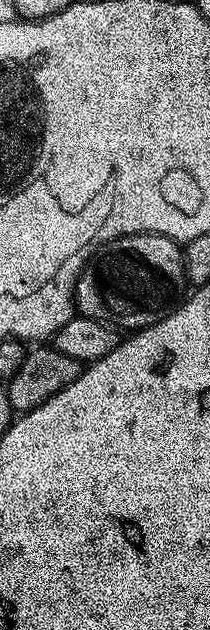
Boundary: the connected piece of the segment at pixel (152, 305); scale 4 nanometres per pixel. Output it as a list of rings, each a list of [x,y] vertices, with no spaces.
[[[138,233],[135,237],[120,237],[111,241],[97,252],[83,267],[82,274],[76,277],[74,304],[81,316],[92,321],[109,323],[119,330],[137,331],[156,324],[160,317],[165,317],[178,308],[183,296],[182,288],[187,288],[188,285],[186,273],[182,269],[182,249],[179,242],[155,233]]]

